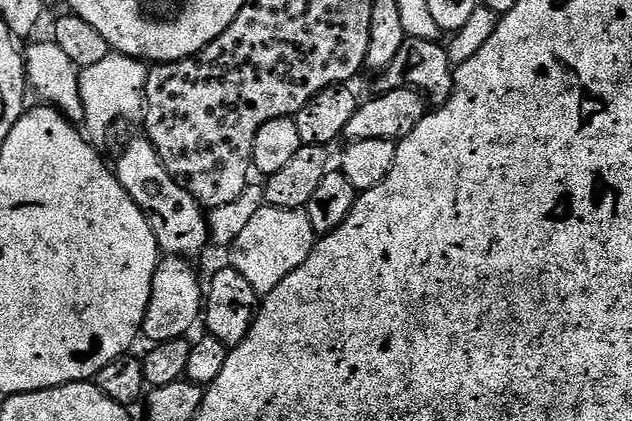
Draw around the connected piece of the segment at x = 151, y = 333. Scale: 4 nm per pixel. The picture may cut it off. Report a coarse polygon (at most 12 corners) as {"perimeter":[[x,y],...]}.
{"perimeter":[[189,261],[158,263],[141,333],[186,338],[199,325],[204,286]]}

